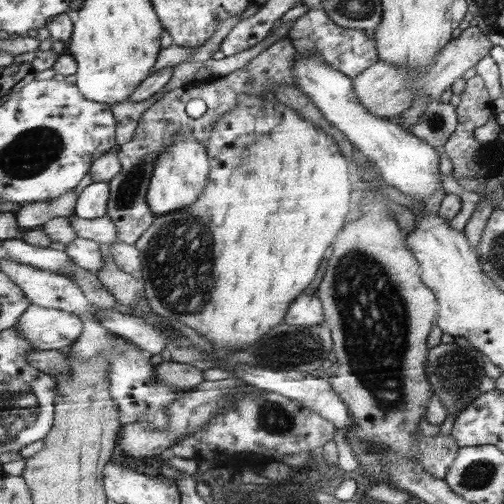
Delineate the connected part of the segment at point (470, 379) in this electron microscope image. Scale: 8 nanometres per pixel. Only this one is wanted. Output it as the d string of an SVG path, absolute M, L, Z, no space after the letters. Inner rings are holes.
M455 341L453 343L440 343L430 348L427 354L427 361L424 365L426 378L434 388L434 395L440 399L442 406L446 408L447 416L458 416L463 410L466 410L472 402L473 397L481 394L477 390L482 378L485 376L484 363L488 359L482 357L478 348L468 345L467 347L459 346Z

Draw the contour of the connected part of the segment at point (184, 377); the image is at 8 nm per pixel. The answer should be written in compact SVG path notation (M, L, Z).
M162 361L157 365L155 378L161 384L177 386L185 390L191 390L203 380L202 371L191 364L174 361Z

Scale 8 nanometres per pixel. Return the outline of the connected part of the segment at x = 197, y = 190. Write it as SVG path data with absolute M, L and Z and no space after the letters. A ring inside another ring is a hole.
M180 135L172 137L172 143L160 153L158 161L154 163L152 179L146 190L147 203L156 217L169 214L169 212L185 206L191 206L198 201L198 197L206 188L206 181L209 180L211 172L209 160L207 149L196 139L192 139L192 137L182 139Z

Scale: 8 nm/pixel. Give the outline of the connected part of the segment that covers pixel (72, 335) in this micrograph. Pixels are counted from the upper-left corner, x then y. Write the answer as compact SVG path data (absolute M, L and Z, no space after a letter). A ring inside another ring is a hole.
M33 302L16 325L15 329L21 332L32 348L45 351L70 348L83 331L79 315L38 306Z

